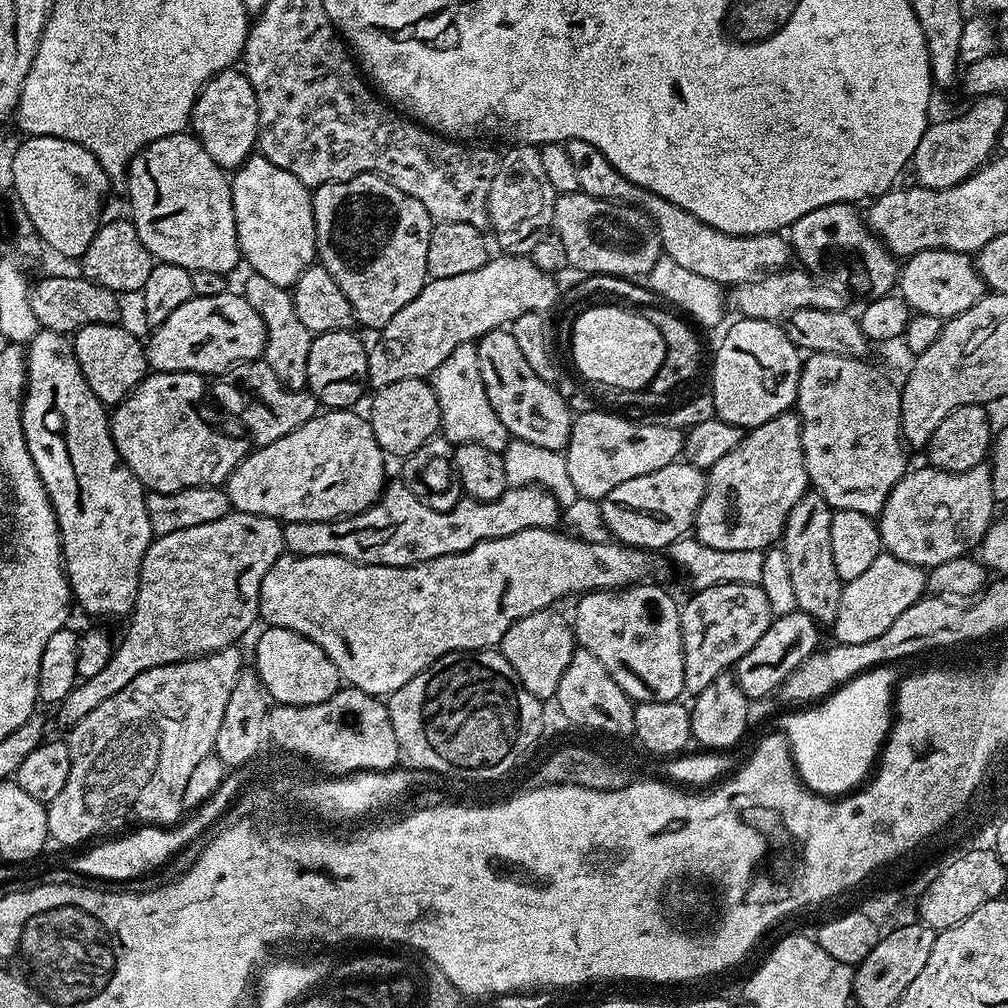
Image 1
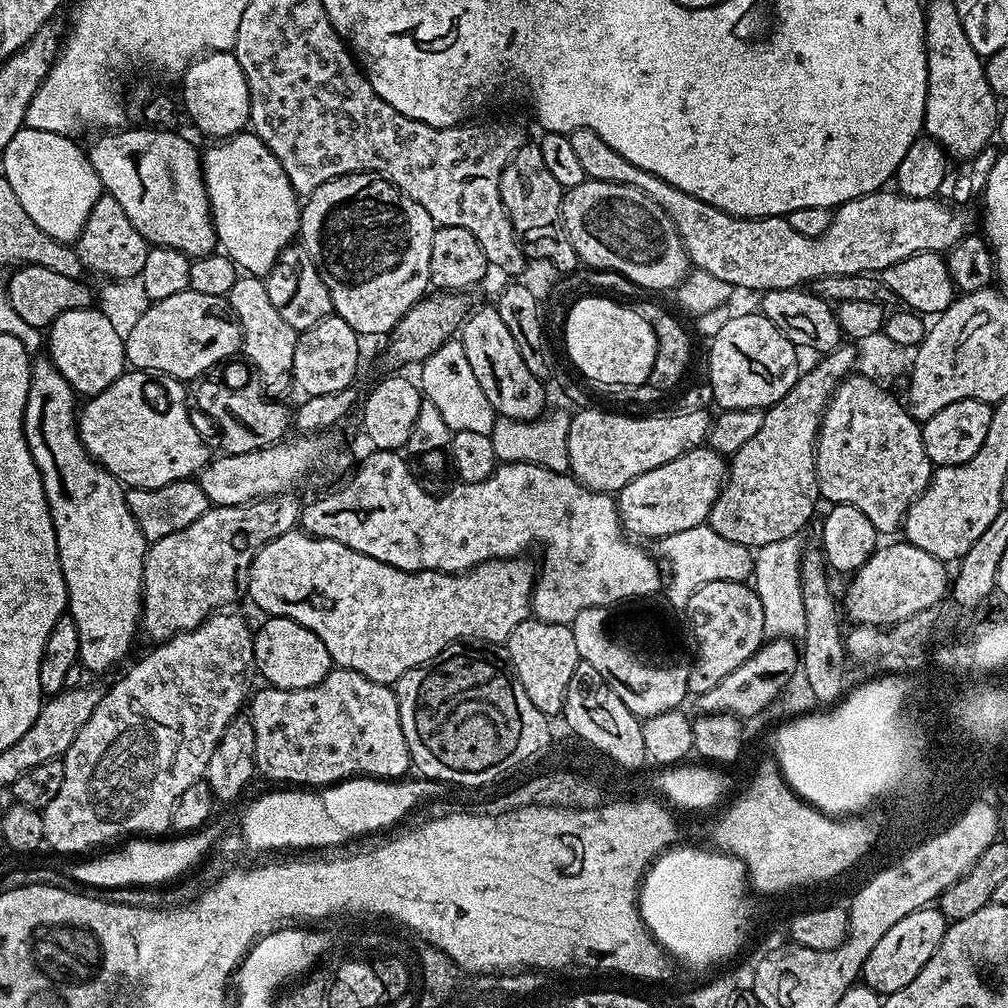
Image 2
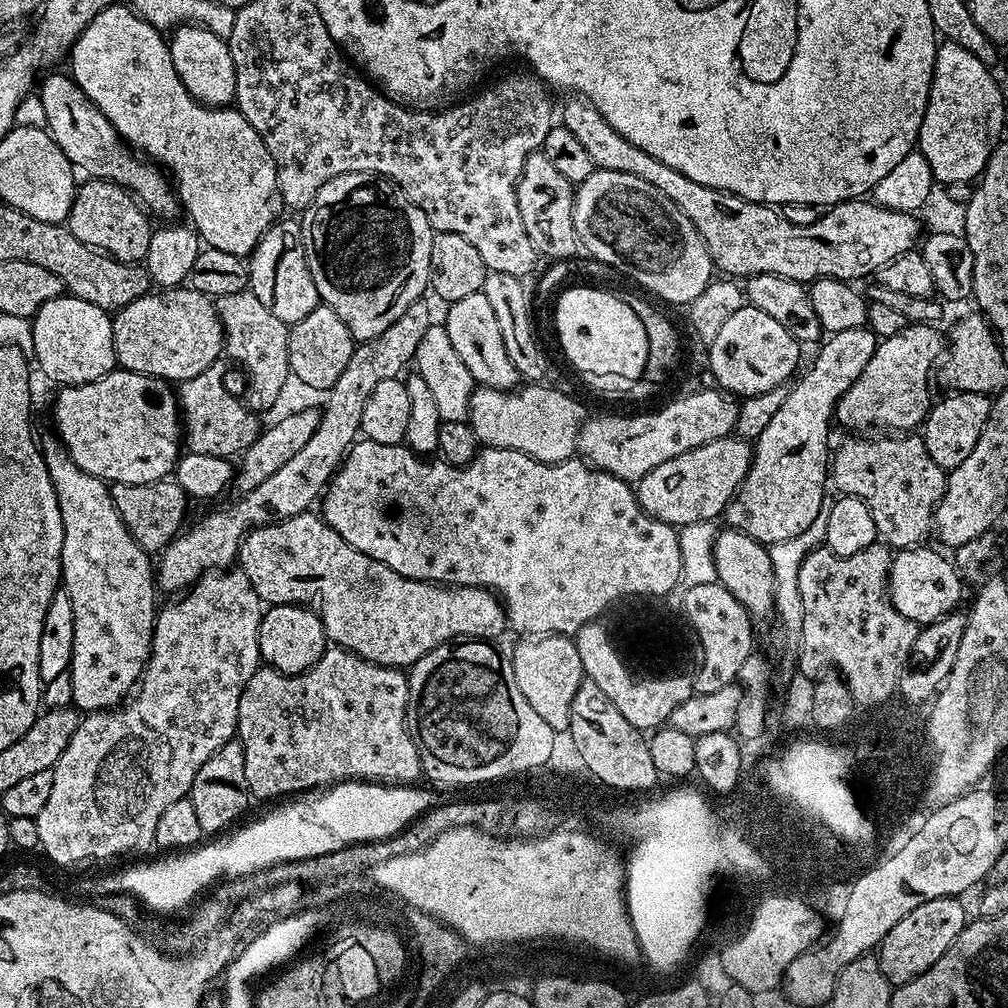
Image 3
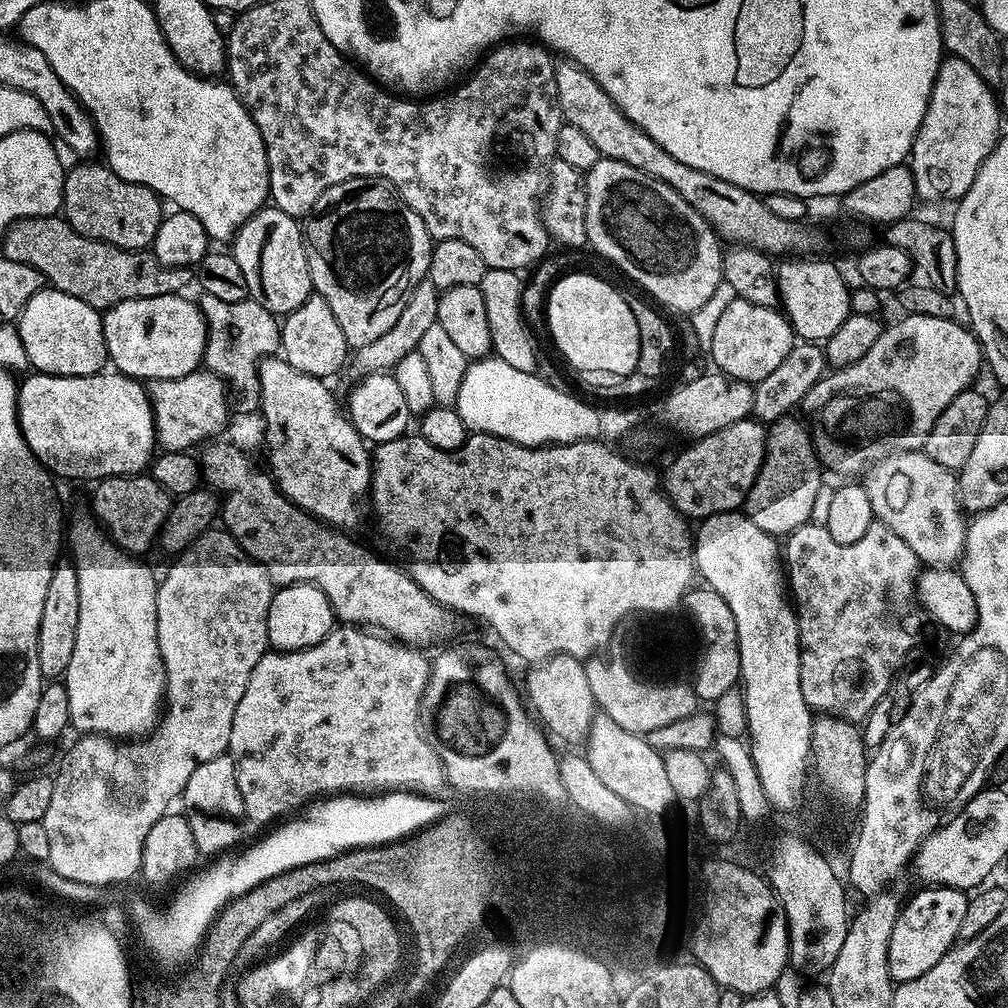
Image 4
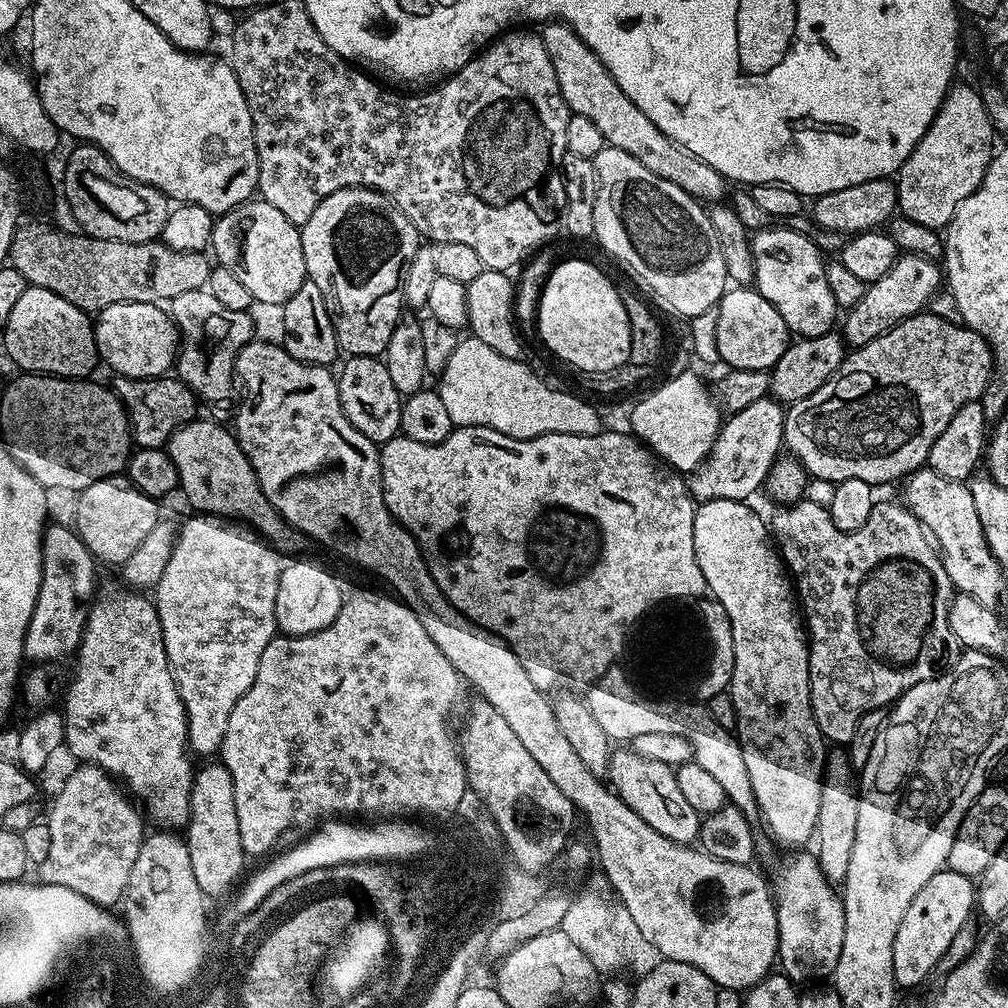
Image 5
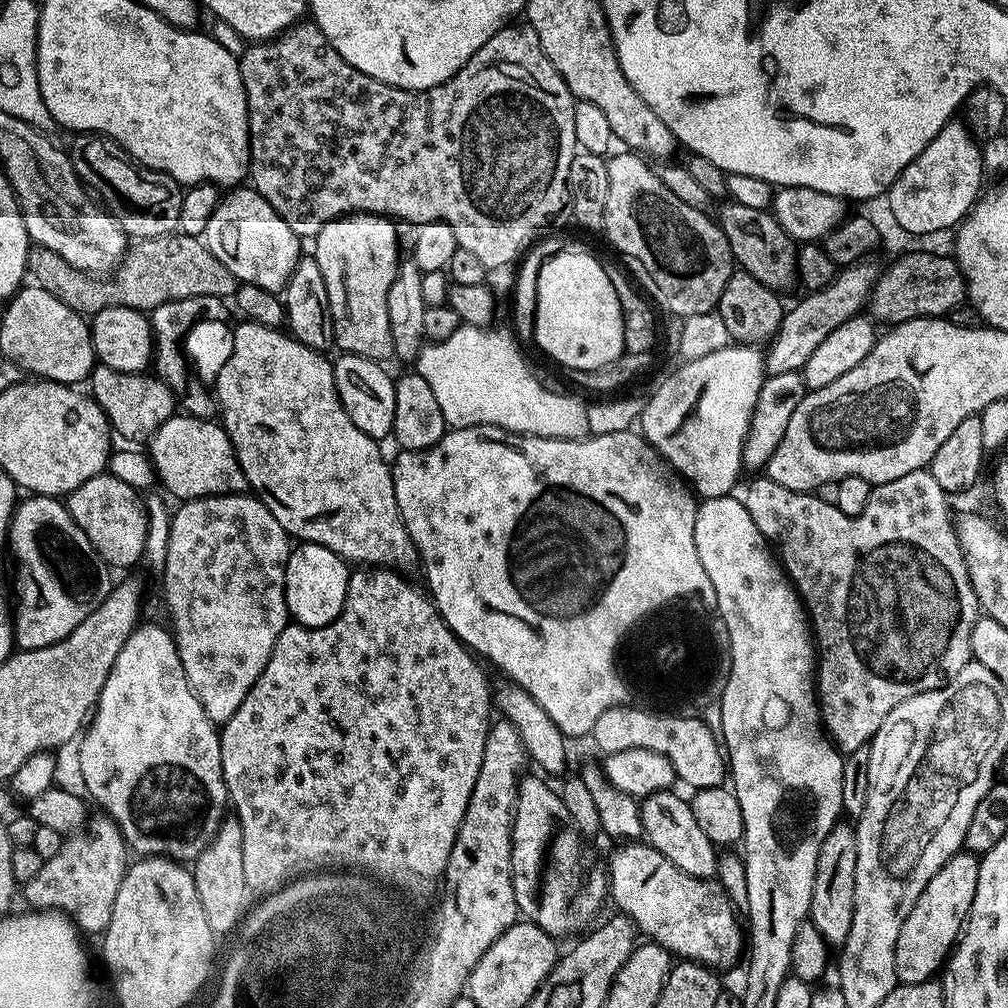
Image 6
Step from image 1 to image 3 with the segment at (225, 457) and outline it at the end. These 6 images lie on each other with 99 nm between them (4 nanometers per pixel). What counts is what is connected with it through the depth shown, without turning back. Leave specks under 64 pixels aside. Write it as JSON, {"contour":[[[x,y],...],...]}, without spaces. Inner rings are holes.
{"contour":[[[117,367],[102,378],[85,384],[69,384],[59,389],[56,401],[52,404],[52,420],[56,423],[55,435],[60,437],[60,443],[70,454],[70,458],[86,474],[94,474],[109,485],[114,484],[149,484],[155,480],[163,480],[173,475],[176,461],[182,455],[182,417],[178,407],[178,396],[169,381],[161,380],[158,376],[147,376],[141,372],[130,372],[126,368]]]}

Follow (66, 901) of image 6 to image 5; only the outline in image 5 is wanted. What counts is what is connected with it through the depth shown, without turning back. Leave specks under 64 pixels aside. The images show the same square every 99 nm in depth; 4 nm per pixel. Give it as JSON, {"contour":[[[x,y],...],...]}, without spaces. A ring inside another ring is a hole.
{"contour":[[[81,763],[74,770],[51,804],[52,813],[46,816],[51,837],[50,854],[47,863],[39,865],[39,879],[46,884],[76,890],[96,904],[119,905],[130,878],[130,870],[134,870],[134,858],[138,858],[138,850],[146,835],[146,820],[141,809],[129,799],[125,789],[113,777],[103,772],[97,764],[86,763]]]}

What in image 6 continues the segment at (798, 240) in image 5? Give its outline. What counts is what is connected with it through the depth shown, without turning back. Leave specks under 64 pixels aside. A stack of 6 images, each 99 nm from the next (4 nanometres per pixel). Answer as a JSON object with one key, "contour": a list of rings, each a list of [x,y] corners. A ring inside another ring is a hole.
{"contour":[[[729,202],[723,206],[718,220],[731,246],[733,259],[741,267],[768,287],[782,288],[796,271],[797,243],[784,230],[768,210],[750,208]]]}

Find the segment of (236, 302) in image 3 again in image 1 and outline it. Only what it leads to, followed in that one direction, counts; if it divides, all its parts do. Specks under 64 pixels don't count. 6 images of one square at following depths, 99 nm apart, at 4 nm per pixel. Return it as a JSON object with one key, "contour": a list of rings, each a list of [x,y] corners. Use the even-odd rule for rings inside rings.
{"contour":[[[248,274],[244,280],[242,294],[258,310],[262,322],[266,326],[266,346],[264,347],[263,363],[287,388],[307,389],[306,358],[310,358],[310,346],[312,345],[313,333],[302,326],[302,318],[294,310],[291,291],[282,286],[274,286],[266,278],[255,274]]]}

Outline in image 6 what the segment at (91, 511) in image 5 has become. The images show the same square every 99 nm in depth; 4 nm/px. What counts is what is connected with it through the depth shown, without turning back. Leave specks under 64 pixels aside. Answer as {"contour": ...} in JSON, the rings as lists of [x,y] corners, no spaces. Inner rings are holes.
{"contour":[[[101,474],[82,482],[73,492],[68,493],[66,497],[66,507],[68,512],[74,518],[74,522],[90,538],[90,542],[96,547],[101,561],[105,565],[116,568],[128,568],[136,563],[140,554],[146,550],[148,540],[148,514],[145,501],[140,501],[141,493],[137,489],[131,488],[126,482],[109,474]]]}

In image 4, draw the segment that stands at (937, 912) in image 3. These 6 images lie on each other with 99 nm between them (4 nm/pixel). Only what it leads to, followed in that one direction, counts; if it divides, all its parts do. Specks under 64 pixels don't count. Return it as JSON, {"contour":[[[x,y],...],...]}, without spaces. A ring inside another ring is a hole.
{"contour":[[[924,886],[912,897],[903,901],[894,930],[890,934],[888,965],[896,984],[905,984],[914,978],[922,978],[930,966],[937,964],[957,943],[959,927],[965,917],[970,899],[967,891],[959,888]]]}

